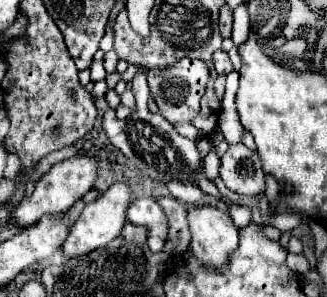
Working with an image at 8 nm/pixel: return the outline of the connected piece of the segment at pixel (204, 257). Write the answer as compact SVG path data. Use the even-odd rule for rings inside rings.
M209 206L189 210L191 252L203 264L217 270L227 268L231 252L239 246L239 230L229 214Z

